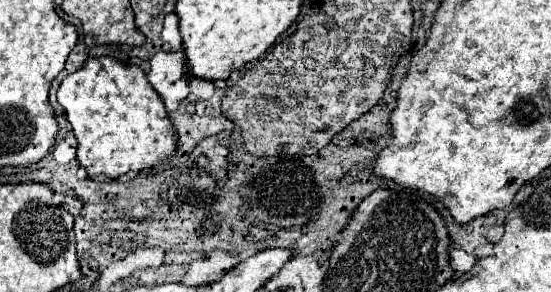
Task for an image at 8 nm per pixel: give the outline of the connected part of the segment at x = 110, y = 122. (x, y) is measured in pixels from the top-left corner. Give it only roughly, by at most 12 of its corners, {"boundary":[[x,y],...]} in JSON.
{"boundary":[[91,58],[57,96],[91,178],[177,156],[139,66]]}

